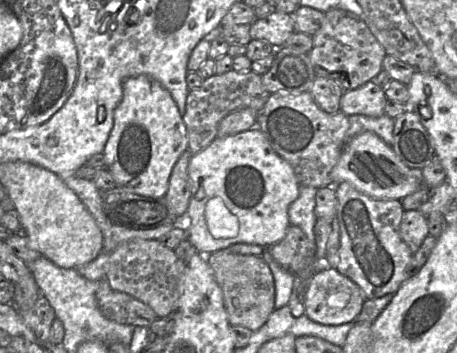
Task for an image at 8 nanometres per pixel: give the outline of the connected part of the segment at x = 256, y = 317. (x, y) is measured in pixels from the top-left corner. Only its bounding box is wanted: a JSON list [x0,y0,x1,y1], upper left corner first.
[206,248,275,331]

